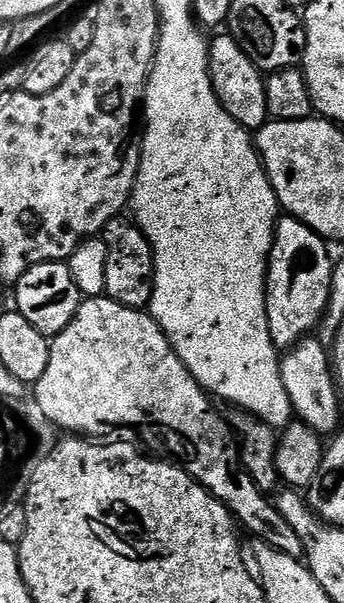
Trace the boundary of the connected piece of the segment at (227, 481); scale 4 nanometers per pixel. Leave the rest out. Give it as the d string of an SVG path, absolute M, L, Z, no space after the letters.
M108 297L86 298L71 325L67 325L67 329L50 342L49 364L43 377L39 377L35 384L35 391L36 410L42 411L55 428L77 437L109 437L112 431L134 431L150 447L148 450L154 456L176 463L193 480L206 487L234 520L254 535L254 540L271 545L296 559L304 556L305 546L303 541L299 541L299 533L287 525L270 500L269 503L265 500L268 499L266 492L258 489L255 481L242 471L234 436L224 418L213 412L205 388L197 384L197 378L183 365L163 329L148 310L119 305Z

